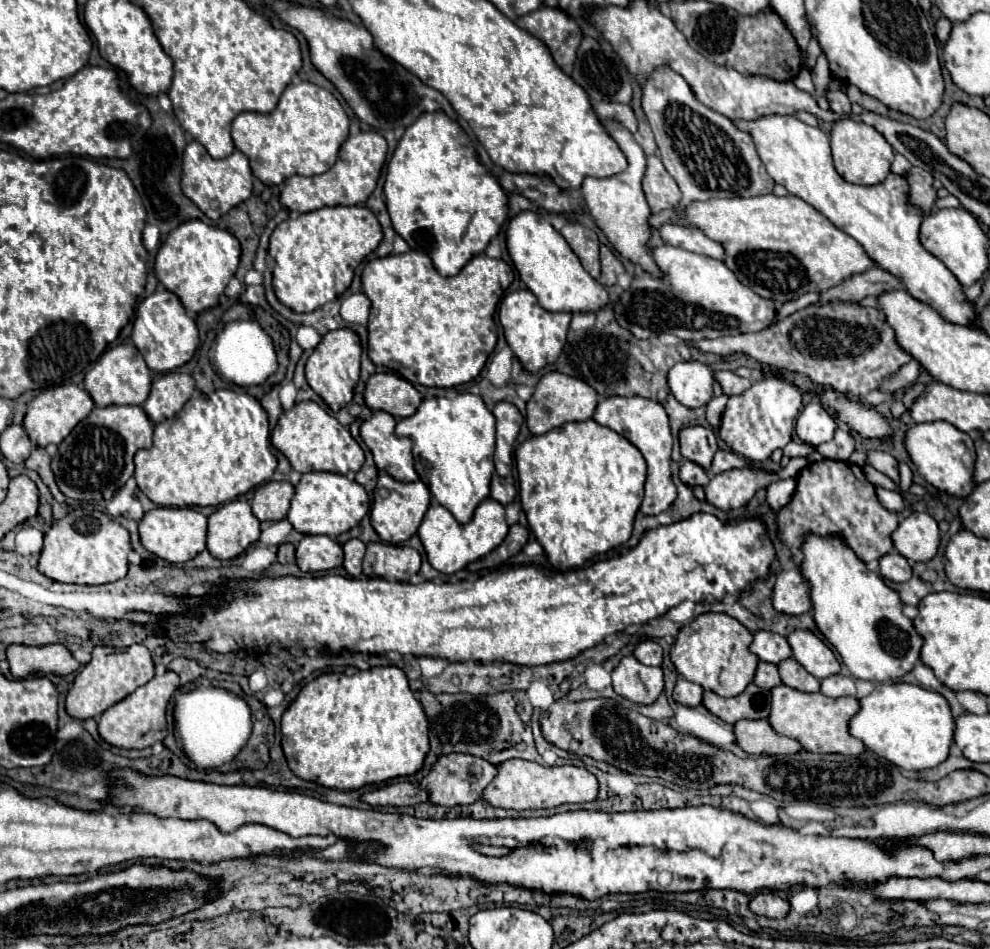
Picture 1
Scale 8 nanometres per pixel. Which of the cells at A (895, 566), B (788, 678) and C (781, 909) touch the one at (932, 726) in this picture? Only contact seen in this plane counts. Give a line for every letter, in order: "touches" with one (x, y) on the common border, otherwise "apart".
A: apart
B: apart
C: apart

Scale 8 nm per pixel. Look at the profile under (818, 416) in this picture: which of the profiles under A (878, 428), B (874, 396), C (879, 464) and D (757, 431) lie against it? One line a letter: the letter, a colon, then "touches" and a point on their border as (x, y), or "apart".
A: touches (826, 408)
B: apart
C: apart
D: touches (797, 417)

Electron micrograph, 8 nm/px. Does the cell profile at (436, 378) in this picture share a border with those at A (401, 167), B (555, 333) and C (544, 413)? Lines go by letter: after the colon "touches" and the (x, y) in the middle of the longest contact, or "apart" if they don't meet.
A: touches (436, 269)
B: touches (497, 303)
C: apart

